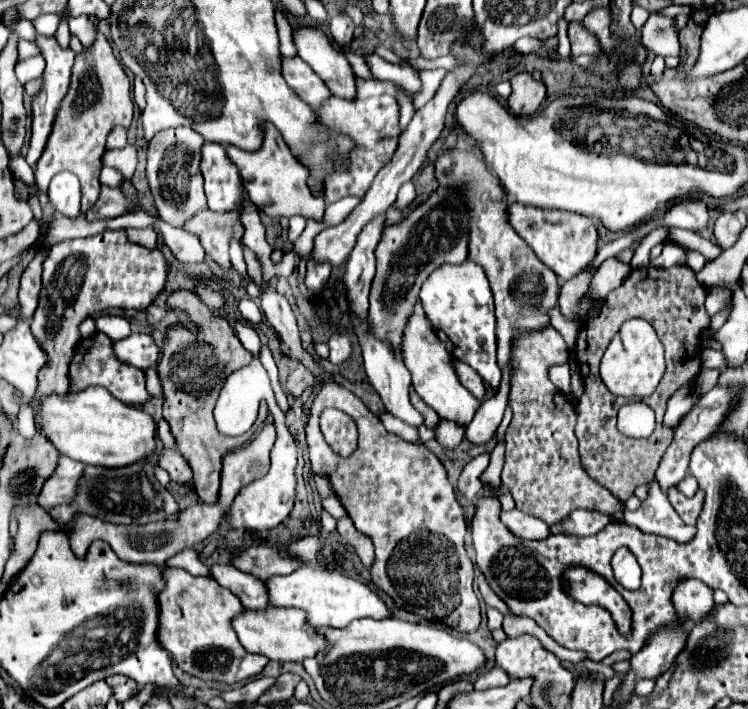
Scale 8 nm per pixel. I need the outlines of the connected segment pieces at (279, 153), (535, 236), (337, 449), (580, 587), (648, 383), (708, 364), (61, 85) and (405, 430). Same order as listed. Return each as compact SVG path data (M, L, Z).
M264 127L264 129L266 129L266 135L264 135L264 145L260 151L248 153L238 147L226 145L228 159L238 167L252 203L270 217L302 215L302 217L320 219L326 205L322 197L314 197L312 191L308 191L308 185L306 185L308 169L302 163L298 163L292 151L288 151L288 145L284 143L282 135L274 127Z
M518 203L510 205L508 211L510 211L510 223L516 227L518 235L532 247L536 257L564 281L582 273L592 263L592 257L596 257L598 231L590 217L568 211L524 207Z
M324 409L320 415L320 431L324 433L326 443L336 455L350 457L356 451L356 423L352 423L352 419L348 419L348 415L344 415L342 411Z
M572 567L566 571L564 577L570 583L570 595L576 601L584 605L602 605L612 613L619 632L624 636L630 634L632 611L622 595L604 577L584 567Z
M628 319L620 331L610 341L602 365L600 375L606 387L616 396L628 399L648 397L659 385L666 369L664 348L654 331L650 331L650 323L644 319Z
M704 349L702 355L702 367L706 369L718 369L718 367L724 367L724 355L720 351L714 351L714 349Z
M38 37L36 43L40 45L42 55L46 59L46 69L44 69L44 75L42 75L44 77L44 87L32 99L32 139L30 139L30 147L28 147L28 153L26 153L26 161L32 169L36 167L36 161L40 159L40 155L46 147L46 141L52 133L52 125L54 125L56 113L60 109L60 103L70 89L70 77L72 77L72 65L74 65L74 51L72 49L62 49L58 45L56 37Z
M380 413L380 421L384 423L384 427L390 431L390 433L394 433L394 435L398 435L398 437L402 437L402 439L408 439L410 443L418 443L418 433L416 433L416 427L408 427L404 421L400 421L400 419L396 419L394 415L390 415L390 413Z

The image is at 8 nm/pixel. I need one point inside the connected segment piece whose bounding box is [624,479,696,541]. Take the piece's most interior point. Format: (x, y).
(655, 515)

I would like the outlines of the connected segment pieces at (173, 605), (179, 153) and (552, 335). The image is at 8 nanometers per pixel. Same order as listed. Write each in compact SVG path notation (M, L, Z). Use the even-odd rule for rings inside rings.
M166 569L164 579L166 579L166 589L160 593L160 631L158 631L158 639L160 639L162 647L172 653L174 661L186 673L190 673L194 677L210 679L210 681L222 681L222 683L238 683L238 681L244 681L248 677L254 677L254 675L262 673L262 669L268 663L268 657L248 653L240 645L240 641L238 641L238 637L232 629L232 619L246 611L244 605L240 603L240 599L236 595L232 595L232 591L218 585L212 577L194 577L184 569Z
M180 125L174 129L158 131L148 149L148 183L154 195L156 215L162 217L170 225L182 225L200 209L206 209L206 195L204 195L204 177L200 173L200 159L202 159L202 145L206 141L200 133L192 127Z
M554 327L516 331L510 353L510 395L512 423L506 431L506 463L502 483L510 489L516 507L536 515L546 525L566 519L574 509L596 509L612 515L620 509L620 501L600 483L596 483L582 467L578 439L574 435L574 405L550 383L548 369L568 363L569 351L562 335Z

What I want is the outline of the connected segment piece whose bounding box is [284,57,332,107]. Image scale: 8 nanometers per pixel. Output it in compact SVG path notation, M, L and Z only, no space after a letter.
M300 57L284 59L284 79L288 79L288 85L294 87L296 93L312 107L320 107L332 97L326 83Z

